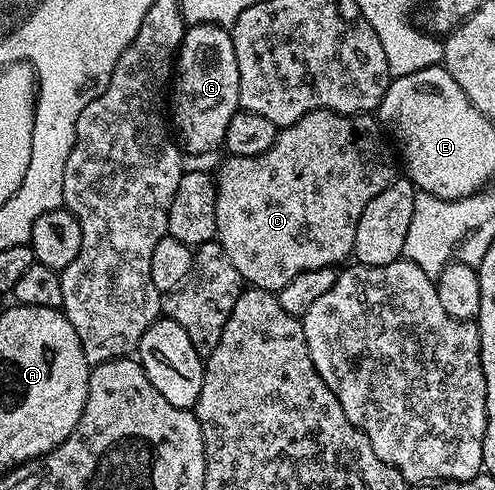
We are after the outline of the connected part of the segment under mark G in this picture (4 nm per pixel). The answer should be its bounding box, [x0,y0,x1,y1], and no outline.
[169,23,240,155]

